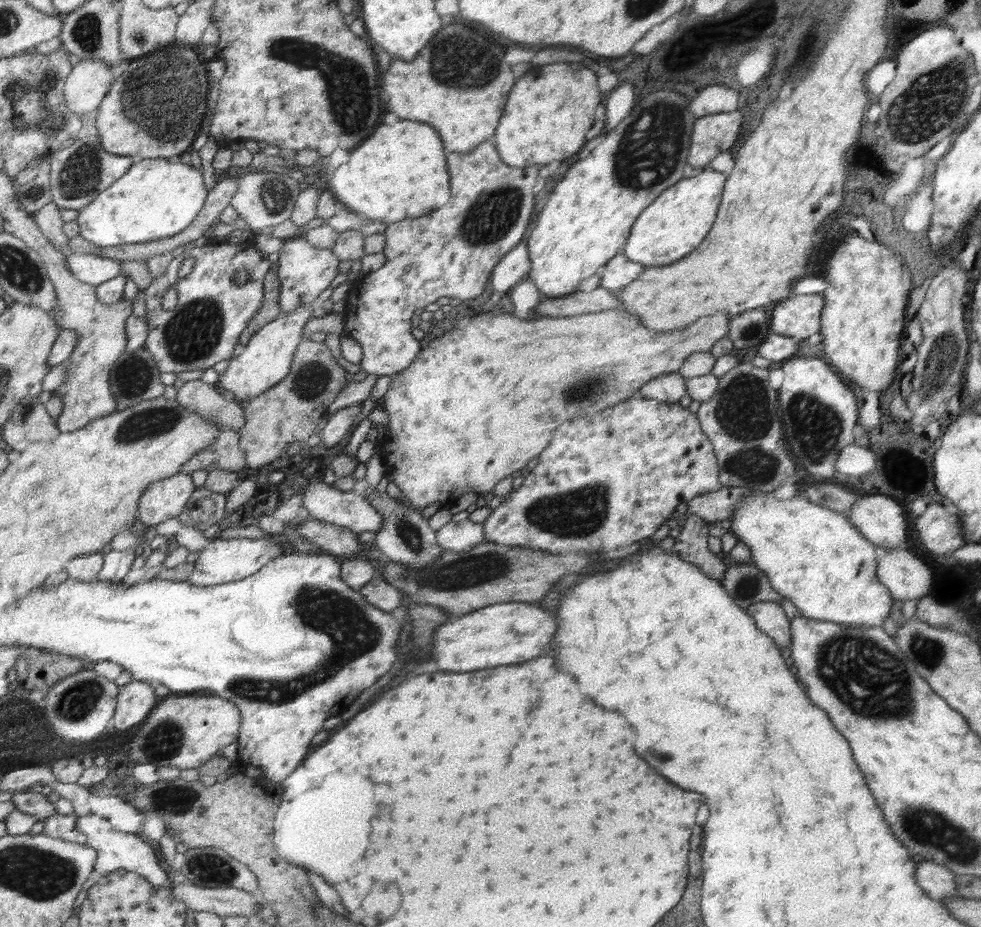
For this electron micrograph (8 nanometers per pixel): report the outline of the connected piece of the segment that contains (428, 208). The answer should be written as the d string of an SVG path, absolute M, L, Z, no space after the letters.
M400 120L396 124L382 124L364 146L350 154L350 160L329 173L329 190L335 194L343 209L362 213L371 221L387 223L404 220L408 216L424 216L438 210L450 198L450 176L446 168L446 147L439 131L422 122Z

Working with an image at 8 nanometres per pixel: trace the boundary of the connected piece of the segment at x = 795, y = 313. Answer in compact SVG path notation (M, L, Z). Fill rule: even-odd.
M803 294L786 297L771 305L771 332L804 340L821 330L822 294Z

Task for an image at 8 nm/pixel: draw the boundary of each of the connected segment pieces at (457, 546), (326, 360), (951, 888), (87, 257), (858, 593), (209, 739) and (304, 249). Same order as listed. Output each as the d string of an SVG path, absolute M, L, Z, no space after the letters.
M469 519L457 524L450 521L435 532L439 545L446 550L464 552L484 542L482 524L475 524Z
M306 339L298 346L291 372L266 393L252 397L244 408L246 424L238 430L239 445L245 464L250 469L261 469L266 464L285 456L290 442L306 444L314 434L324 410L334 402L338 392L349 384L344 368L330 354L323 342Z
M934 861L917 862L915 881L930 898L940 902L950 897L960 897L956 892L955 874Z
M74 253L67 257L67 264L71 273L79 278L80 282L92 283L97 287L122 272L122 261L102 258L92 253Z
M754 491L753 495L744 497L735 506L731 516L732 518L729 518L731 524L730 530L732 531L732 534L736 536L738 541L744 542L750 549L750 563L756 565L762 572L764 572L764 574L766 574L773 590L785 598L789 598L790 602L796 606L798 613L802 614L802 616L814 619L815 621L830 621L837 622L838 624L854 625L856 628L882 627L884 619L890 614L890 608L894 598L888 591L888 587L884 586L876 576L876 563L877 560L880 559L881 549L867 538L864 538L864 535L860 534L860 531L848 521L846 515L823 506L818 506L817 504L810 502L807 498L804 498L804 495L802 494L797 494L790 499L783 500L778 499L774 495L774 491L771 493Z
M216 695L166 698L166 700L161 700L158 706L155 706L155 713L146 718L146 721L140 726L140 730L134 732L134 738L130 740L128 758L135 764L156 764L159 768L176 766L179 769L197 769L212 756L216 756L216 752L220 748L238 742L240 725L242 722L239 707L225 698Z
M302 235L286 239L282 248L278 251L277 262L278 276L281 279L280 304L281 314L289 313L300 305L315 302L316 296L320 296L330 282L338 274L338 256L329 248L316 247Z

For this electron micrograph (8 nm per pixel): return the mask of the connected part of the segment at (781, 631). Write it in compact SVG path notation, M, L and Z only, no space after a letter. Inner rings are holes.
M764 601L747 608L747 613L756 621L756 626L777 644L778 648L791 645L790 623L780 604Z

